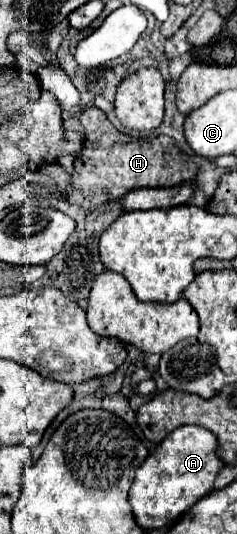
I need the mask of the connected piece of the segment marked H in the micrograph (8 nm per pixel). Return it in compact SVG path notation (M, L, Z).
M87 108L81 114L85 132L83 154L75 160L71 182L65 190L69 204L83 208L101 206L105 202L121 200L121 196L135 188L173 188L183 182L193 182L197 164L193 164L169 136L139 140L119 132L99 108Z

